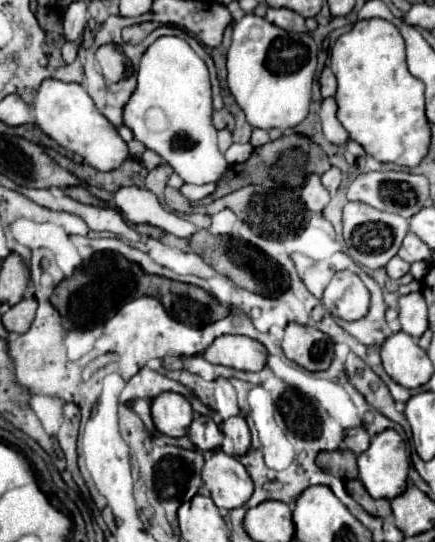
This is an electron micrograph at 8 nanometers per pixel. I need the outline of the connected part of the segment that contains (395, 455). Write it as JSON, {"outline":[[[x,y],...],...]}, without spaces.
{"outline":[[[384,430],[382,434],[376,434],[370,440],[370,448],[358,456],[358,468],[360,468],[358,478],[362,480],[364,488],[368,490],[372,498],[392,500],[400,496],[400,492],[406,490],[406,478],[408,478],[408,468],[410,468],[404,440],[400,438],[400,434],[396,430]]]}

